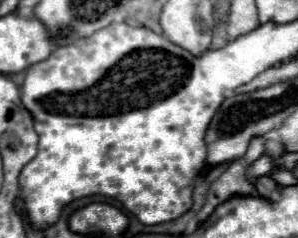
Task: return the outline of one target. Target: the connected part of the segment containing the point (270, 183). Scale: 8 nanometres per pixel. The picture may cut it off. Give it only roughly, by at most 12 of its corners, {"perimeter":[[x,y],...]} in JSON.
{"perimeter":[[268,176],[259,178],[255,189],[273,202],[280,198],[278,183]]}

